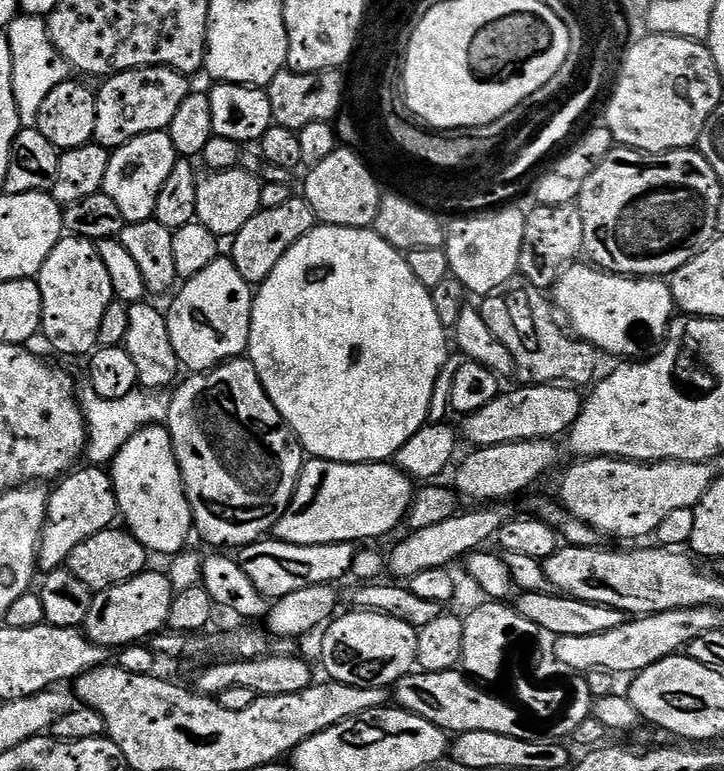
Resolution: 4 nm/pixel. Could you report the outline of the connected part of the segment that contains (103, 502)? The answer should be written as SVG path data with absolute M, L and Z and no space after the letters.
M100 466L77 467L63 477L48 493L48 517L40 532L40 559L38 568L41 573L53 572L55 568L67 565L70 550L86 538L94 538L102 530L113 527L118 520L116 495L112 477Z

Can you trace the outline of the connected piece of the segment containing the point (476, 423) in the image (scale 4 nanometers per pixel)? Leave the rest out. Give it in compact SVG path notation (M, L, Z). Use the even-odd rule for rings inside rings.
M556 382L520 387L524 388L516 388L513 392L501 391L494 402L482 406L482 410L467 413L463 417L463 439L465 436L476 448L523 440L552 440L556 436L563 437L580 416L582 396L576 393L579 391L575 387L561 386Z

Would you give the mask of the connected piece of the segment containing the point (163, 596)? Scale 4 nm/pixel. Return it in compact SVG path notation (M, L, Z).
M146 570L140 576L133 576L118 586L110 586L93 595L90 614L86 614L86 622L82 626L90 642L115 650L127 644L136 644L139 640L147 641L165 631L174 591L169 577L163 571L152 571Z

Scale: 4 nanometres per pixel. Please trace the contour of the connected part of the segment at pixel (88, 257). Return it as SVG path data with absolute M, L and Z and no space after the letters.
M65 235L50 250L50 258L42 266L38 277L42 294L40 332L48 344L64 356L84 356L96 351L98 329L106 306L113 302L110 274L98 254L96 244L81 236Z

